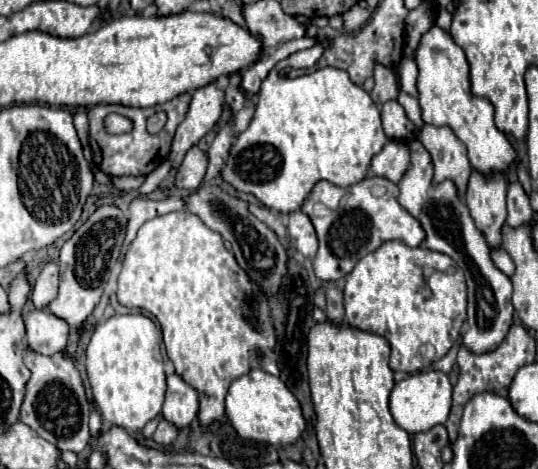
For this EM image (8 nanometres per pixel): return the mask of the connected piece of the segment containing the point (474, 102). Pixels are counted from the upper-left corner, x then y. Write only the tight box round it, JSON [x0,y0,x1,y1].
[416,25,516,179]

